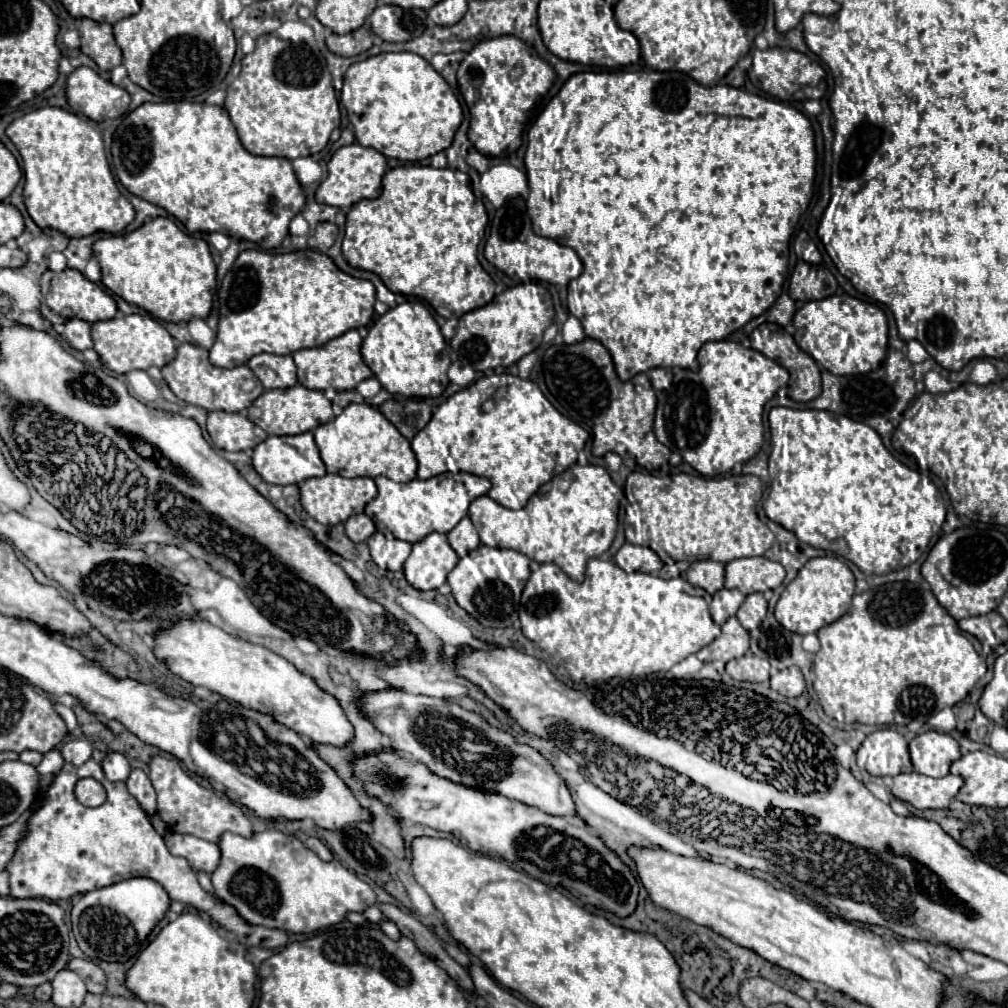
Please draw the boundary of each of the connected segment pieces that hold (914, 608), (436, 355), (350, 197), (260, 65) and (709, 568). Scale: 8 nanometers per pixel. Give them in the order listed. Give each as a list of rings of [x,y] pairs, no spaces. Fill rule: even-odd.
[[[900,581],[900,583],[884,583],[880,587],[872,587],[860,595],[852,597],[852,607],[846,615],[842,615],[838,621],[822,627],[818,631],[818,639],[820,639],[820,651],[816,653],[814,659],[814,691],[820,699],[820,705],[824,712],[841,723],[863,723],[865,725],[908,725],[910,721],[922,717],[924,721],[930,719],[932,715],[936,715],[938,711],[942,711],[944,707],[952,707],[958,701],[962,701],[972,689],[974,685],[984,677],[986,673],[986,657],[982,653],[982,645],[980,641],[970,635],[964,633],[958,623],[948,615],[948,611],[944,607],[938,605],[934,593],[928,589],[926,583],[910,583],[910,581]]]
[[[406,301],[378,317],[362,341],[362,357],[382,387],[394,395],[438,397],[450,383],[446,375],[450,367],[446,339],[420,301]]]
[[[360,143],[340,147],[328,163],[328,177],[316,189],[316,201],[346,209],[346,207],[352,207],[356,201],[376,199],[382,193],[384,173],[386,173],[386,157],[382,153],[370,147],[362,147]]]
[[[262,35],[256,39],[256,49],[242,59],[240,75],[228,85],[224,109],[230,113],[244,149],[252,155],[266,157],[298,159],[320,153],[326,147],[330,133],[340,125],[338,99],[332,87],[332,75],[326,67],[326,59],[318,49],[306,43],[294,45],[290,41],[278,39],[276,35]]]
[[[696,561],[686,571],[686,579],[712,595],[724,587],[724,565],[718,561]]]

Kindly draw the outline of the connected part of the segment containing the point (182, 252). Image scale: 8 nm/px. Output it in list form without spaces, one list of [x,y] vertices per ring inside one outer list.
[[[156,217],[132,233],[102,237],[92,249],[102,269],[102,285],[130,305],[142,307],[156,319],[172,323],[208,317],[216,289],[216,265],[208,243],[204,241],[204,253],[198,253],[196,239],[180,231],[174,221]]]

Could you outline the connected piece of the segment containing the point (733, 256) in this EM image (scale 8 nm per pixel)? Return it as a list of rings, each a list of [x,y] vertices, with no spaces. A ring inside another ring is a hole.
[[[644,68],[638,71],[605,70],[600,72],[588,71],[588,73],[576,73],[572,75],[564,87],[558,91],[558,95],[544,107],[544,111],[538,115],[538,119],[534,121],[534,125],[528,131],[528,151],[524,157],[526,163],[526,175],[528,179],[528,187],[530,187],[530,195],[526,198],[527,212],[532,221],[532,229],[536,235],[542,237],[550,237],[554,241],[558,241],[560,245],[572,247],[578,257],[582,259],[584,271],[580,273],[580,277],[572,279],[568,285],[568,311],[580,319],[586,337],[600,341],[612,355],[614,365],[616,365],[616,373],[622,381],[632,379],[636,373],[644,373],[656,367],[682,367],[682,369],[690,369],[690,371],[698,371],[698,361],[696,355],[700,351],[700,347],[708,341],[720,341],[726,339],[730,333],[734,333],[736,329],[744,327],[750,319],[762,315],[782,293],[782,283],[784,283],[784,273],[786,273],[786,265],[788,265],[788,257],[790,257],[790,237],[792,231],[800,219],[800,215],[806,211],[808,201],[812,197],[812,185],[814,185],[814,169],[816,169],[816,149],[814,149],[814,133],[810,127],[810,121],[804,113],[800,113],[798,109],[794,109],[788,102],[782,102],[776,99],[766,99],[756,94],[752,94],[744,88],[730,87],[730,85],[714,85],[714,87],[702,87],[698,85],[690,75],[680,73],[680,71],[660,71]]]

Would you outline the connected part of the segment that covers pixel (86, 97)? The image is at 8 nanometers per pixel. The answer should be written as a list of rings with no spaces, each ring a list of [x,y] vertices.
[[[78,67],[74,73],[68,75],[66,97],[68,97],[70,109],[76,115],[86,115],[86,117],[90,117],[92,121],[98,121],[98,123],[104,121],[104,119],[122,117],[128,111],[128,107],[130,107],[130,95],[122,87],[118,87],[118,85],[102,79],[90,67]]]

